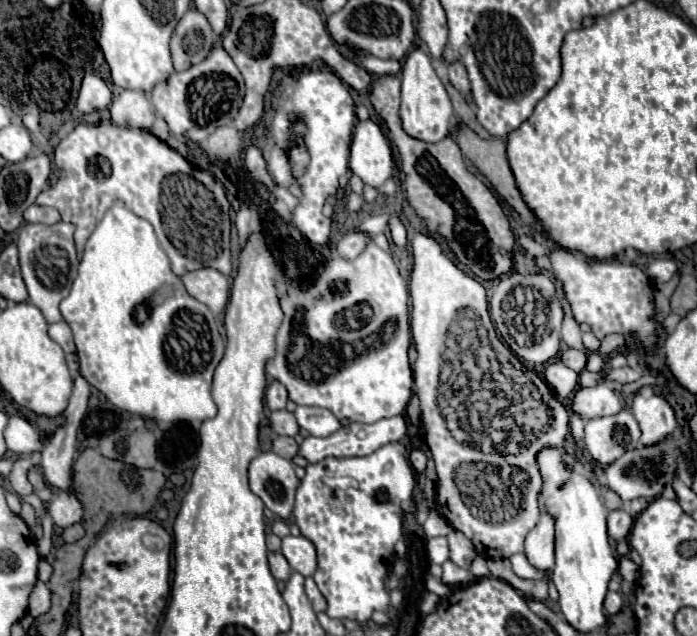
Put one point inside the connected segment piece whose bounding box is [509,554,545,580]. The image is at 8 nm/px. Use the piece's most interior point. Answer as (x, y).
(520, 564)

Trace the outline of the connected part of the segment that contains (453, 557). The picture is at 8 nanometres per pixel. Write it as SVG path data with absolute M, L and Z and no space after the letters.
M451 530L447 534L447 542L449 542L449 560L461 568L469 568L471 560L475 558L475 548L469 542L469 538L465 538L457 530Z

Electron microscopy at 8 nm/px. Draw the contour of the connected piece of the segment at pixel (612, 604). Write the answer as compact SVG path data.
M611 580L609 584L609 592L607 592L607 598L605 598L605 610L607 614L617 614L623 606L623 592L621 592L621 586L617 580Z

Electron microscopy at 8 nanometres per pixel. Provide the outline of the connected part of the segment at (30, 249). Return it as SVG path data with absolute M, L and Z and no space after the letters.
M23 224L19 228L17 246L19 246L21 274L29 292L29 302L43 312L49 324L59 322L61 320L59 302L69 292L69 286L77 276L79 266L73 242L73 226L67 224L67 228L51 228L45 224Z

